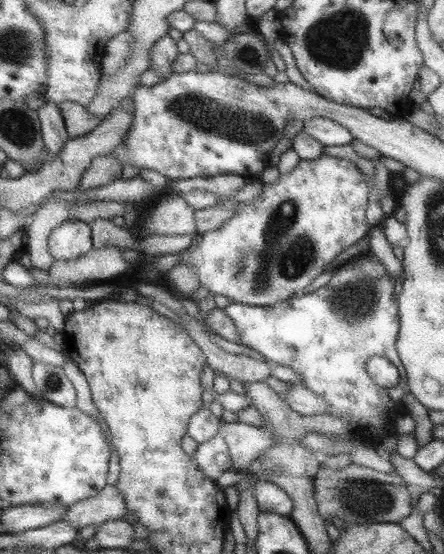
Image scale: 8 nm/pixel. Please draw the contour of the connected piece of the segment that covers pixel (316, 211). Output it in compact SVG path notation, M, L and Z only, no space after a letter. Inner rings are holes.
M322 155L318 159L310 159L301 161L292 172L286 175L280 175L278 180L274 183L264 183L261 194L252 203L240 204L236 213L226 222L224 222L218 229L202 233L202 240L197 246L193 246L190 251L180 260L190 264L193 270L197 271L200 276L201 285L207 287L212 295L222 295L231 302L242 303L248 306L272 305L272 303L280 303L292 295L300 294L308 287L308 283L312 283L324 269L338 254L342 253L346 247L350 247L359 239L368 237L370 230L366 223L365 213L369 204L369 197L371 196L371 187L368 177L357 168L356 165L347 161L346 159L338 159L338 157L330 157L330 155Z

